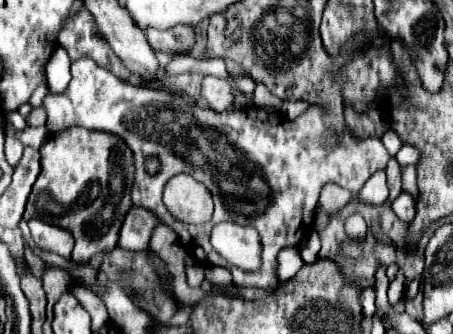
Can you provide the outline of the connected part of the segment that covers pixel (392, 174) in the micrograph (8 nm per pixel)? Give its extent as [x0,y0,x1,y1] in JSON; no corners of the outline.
[387,159,401,201]

